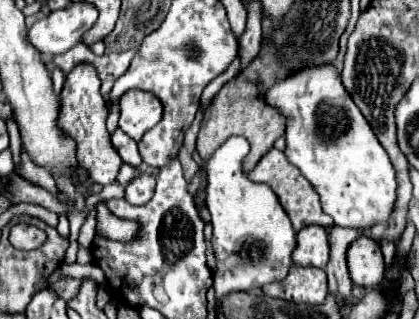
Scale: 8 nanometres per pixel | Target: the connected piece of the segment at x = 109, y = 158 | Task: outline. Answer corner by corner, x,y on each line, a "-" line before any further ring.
76,64
74,70
66,74
64,88
60,92
60,118
64,130
76,140
78,146
78,162
82,168
90,170
90,182
110,184
114,182
122,160
110,142
110,134
106,130
108,106
100,94
100,78
92,64

